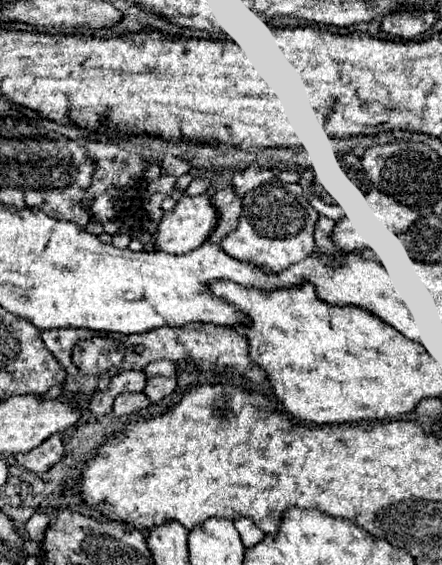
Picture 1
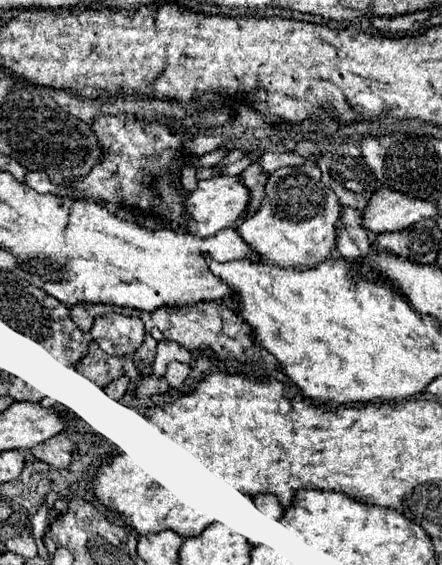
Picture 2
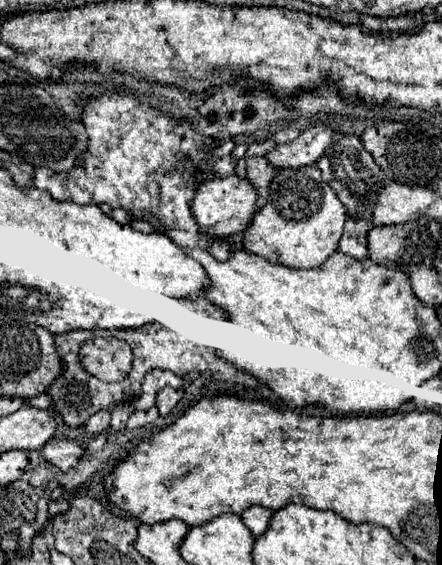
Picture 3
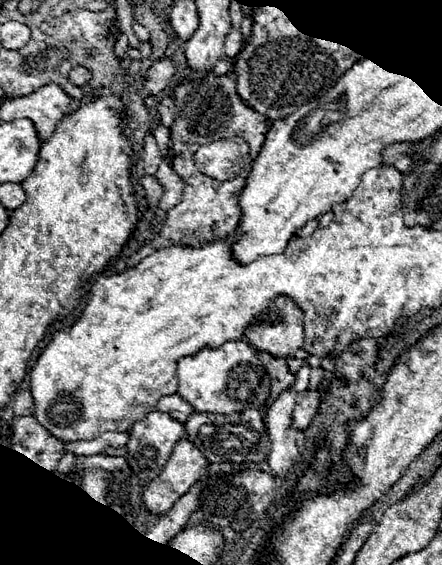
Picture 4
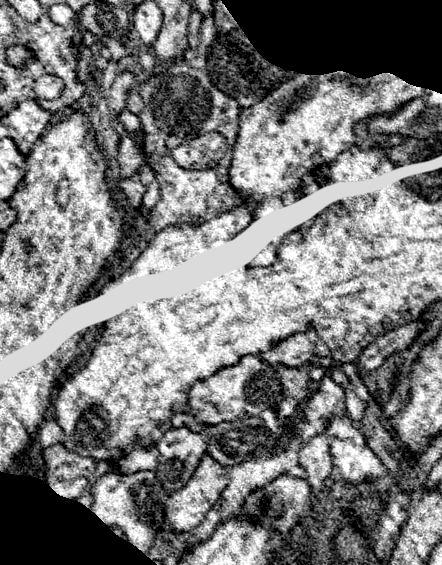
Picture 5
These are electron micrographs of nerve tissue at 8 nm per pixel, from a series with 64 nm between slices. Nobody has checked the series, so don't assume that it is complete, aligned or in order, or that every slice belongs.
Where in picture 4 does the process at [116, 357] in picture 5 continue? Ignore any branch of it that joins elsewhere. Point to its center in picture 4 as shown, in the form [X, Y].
[365, 273]

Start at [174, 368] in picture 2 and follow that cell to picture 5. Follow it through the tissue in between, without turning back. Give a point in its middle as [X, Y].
[134, 191]

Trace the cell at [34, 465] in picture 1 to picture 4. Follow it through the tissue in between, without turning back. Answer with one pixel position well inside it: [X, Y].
[160, 71]

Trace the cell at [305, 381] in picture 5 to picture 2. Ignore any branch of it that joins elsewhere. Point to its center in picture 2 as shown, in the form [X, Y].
[254, 178]

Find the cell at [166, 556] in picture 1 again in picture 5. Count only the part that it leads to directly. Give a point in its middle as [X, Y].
[27, 122]

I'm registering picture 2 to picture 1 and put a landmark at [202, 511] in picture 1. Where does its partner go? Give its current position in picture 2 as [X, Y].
[200, 522]

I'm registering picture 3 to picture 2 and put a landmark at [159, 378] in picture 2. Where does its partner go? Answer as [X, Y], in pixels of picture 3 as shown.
[145, 404]

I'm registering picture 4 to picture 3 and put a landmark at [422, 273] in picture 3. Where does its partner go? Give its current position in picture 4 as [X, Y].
[118, 449]

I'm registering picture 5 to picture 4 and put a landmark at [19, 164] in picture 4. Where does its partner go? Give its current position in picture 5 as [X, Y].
[0, 183]

